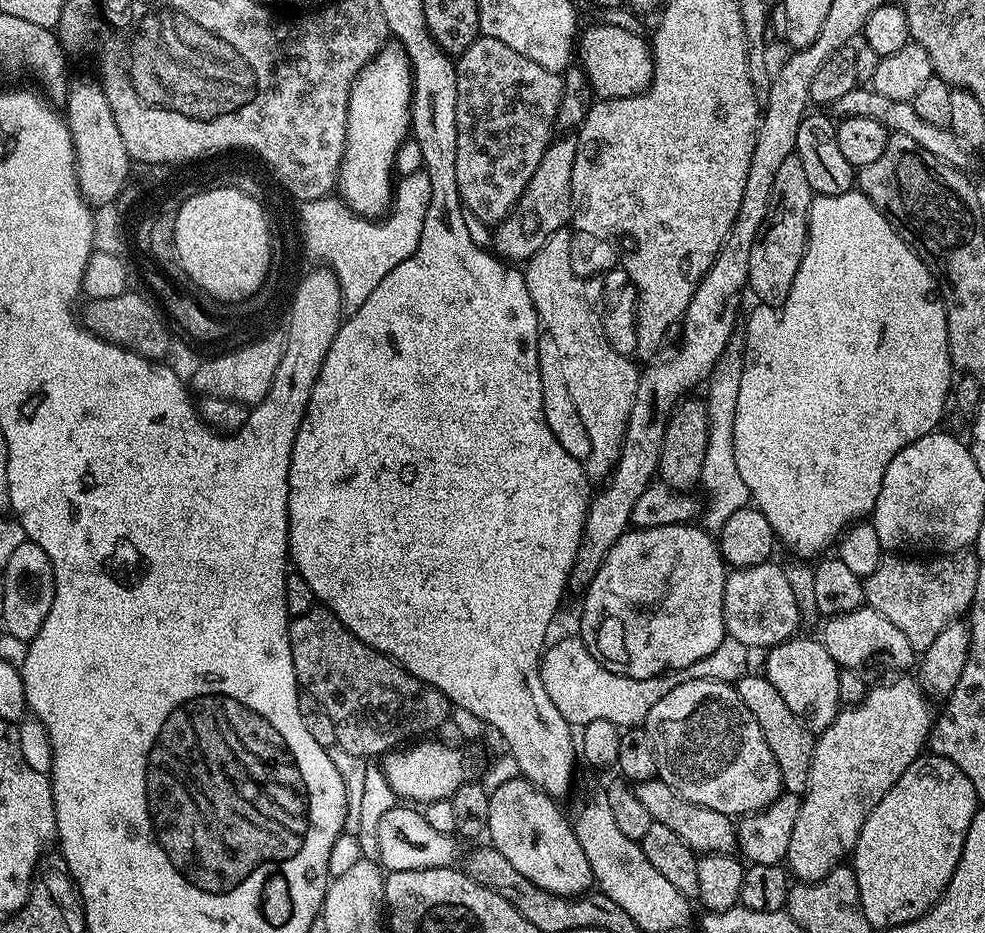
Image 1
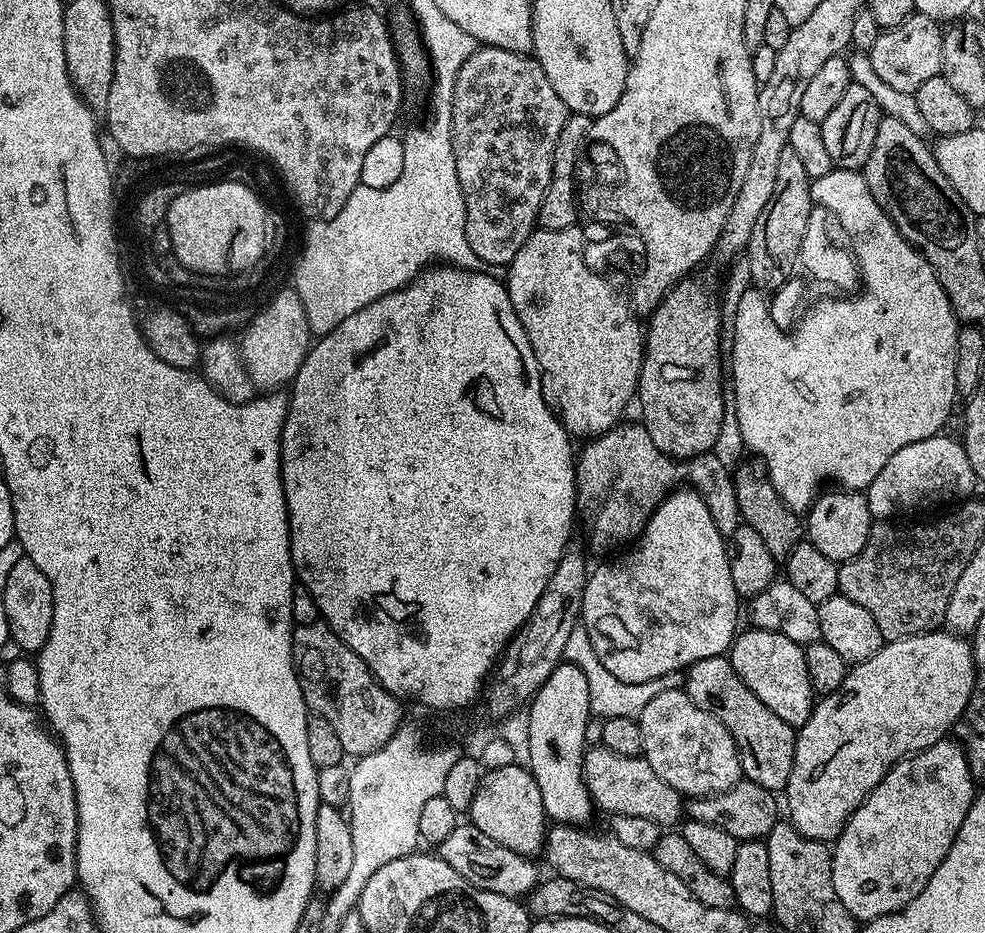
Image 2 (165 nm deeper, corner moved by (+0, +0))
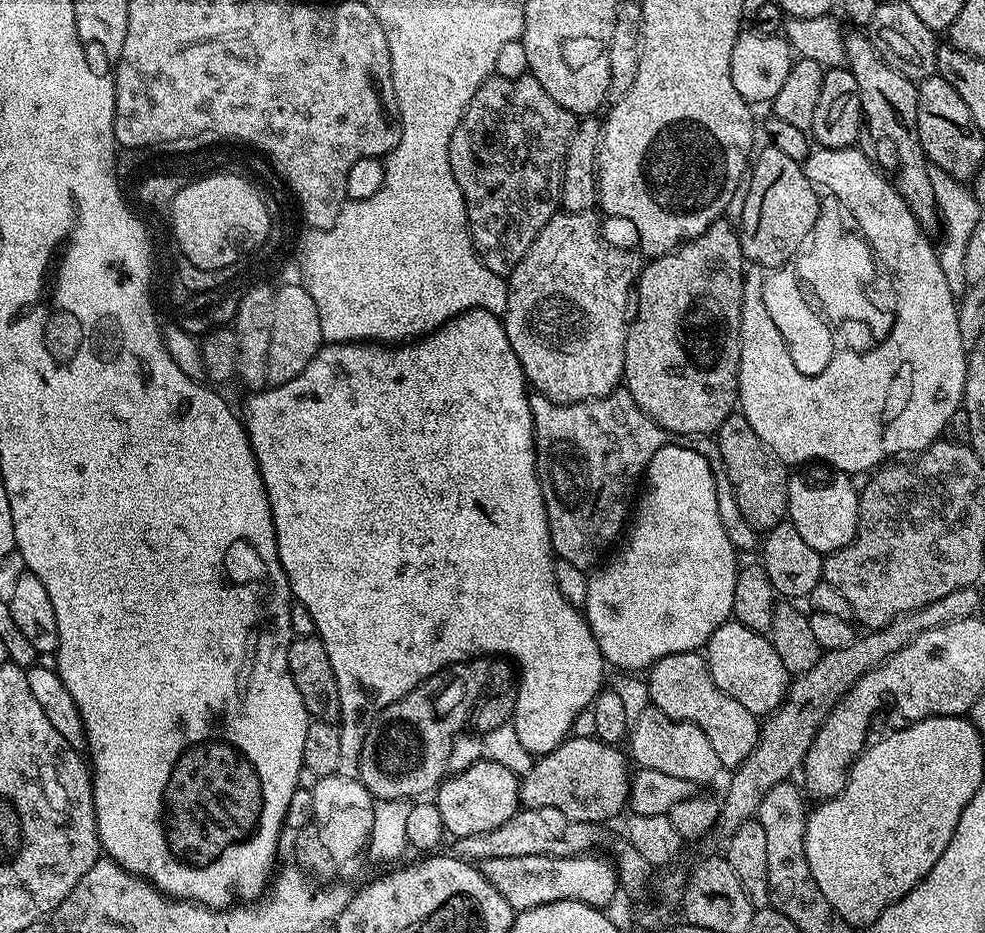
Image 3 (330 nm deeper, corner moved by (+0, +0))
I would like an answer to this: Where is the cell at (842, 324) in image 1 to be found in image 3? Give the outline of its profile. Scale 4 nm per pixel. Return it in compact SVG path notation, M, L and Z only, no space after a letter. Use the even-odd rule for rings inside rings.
M856 146L817 147L809 151L802 167L810 183L830 190L850 210L875 251L884 252L882 260L894 277L899 297L894 323L877 348L861 356L841 351L820 374L807 377L794 368L782 334L766 312L761 269L749 267L742 290L738 404L754 426L754 434L785 466L825 460L840 474L867 473L901 454L921 452L941 439L944 424L952 420L952 408L961 407L968 356L962 334L958 334L958 300L946 284L937 249L928 241L929 233L910 214L902 194L894 190L868 153Z

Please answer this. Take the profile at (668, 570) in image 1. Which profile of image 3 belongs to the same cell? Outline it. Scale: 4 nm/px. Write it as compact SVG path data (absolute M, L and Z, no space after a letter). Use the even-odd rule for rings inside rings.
M667 444L650 458L646 469L646 483L639 493L640 505L635 505L633 514L629 519L627 528L623 533L621 542L622 546L602 568L597 567L590 575L587 584L587 596L584 603L583 611L585 620L591 626L591 632L599 644L601 657L626 672L640 672L652 666L655 661L661 660L662 657L668 657L670 654L693 652L703 649L707 644L710 634L718 630L732 616L732 607L734 606L734 586L736 585L736 574L738 563L736 564L737 549L732 547L730 538L722 526L722 518L718 518L718 498L716 497L716 487L714 478L710 474L710 462L698 454L698 450L690 450L688 446L674 446Z

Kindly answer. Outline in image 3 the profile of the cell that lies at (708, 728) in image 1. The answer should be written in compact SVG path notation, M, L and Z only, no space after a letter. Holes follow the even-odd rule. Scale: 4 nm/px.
M651 706L631 725L631 744L631 759L639 767L662 770L662 774L674 774L674 778L703 782L714 779L716 772L721 771L718 754L714 754L714 746L710 746L710 738L706 738L706 734L702 734L698 726L681 720L672 720Z

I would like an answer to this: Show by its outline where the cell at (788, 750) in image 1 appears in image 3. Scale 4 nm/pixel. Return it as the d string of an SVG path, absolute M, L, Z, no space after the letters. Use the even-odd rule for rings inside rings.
M699 651L674 653L655 661L647 669L646 683L651 707L672 720L698 726L702 734L710 738L710 746L714 746L714 754L718 754L721 769L739 768L750 750L754 750L760 737L761 721L746 710L742 702L734 702L730 694L718 690L714 678L710 678L708 661Z

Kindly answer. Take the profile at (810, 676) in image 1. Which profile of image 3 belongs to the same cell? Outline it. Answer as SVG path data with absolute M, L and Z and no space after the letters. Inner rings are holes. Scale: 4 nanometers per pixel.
M730 618L710 634L702 655L708 661L710 678L714 678L718 690L730 694L734 702L742 702L757 718L767 717L784 701L790 677L786 666L782 666L782 658L778 658L778 650L774 650L765 633L750 630Z

